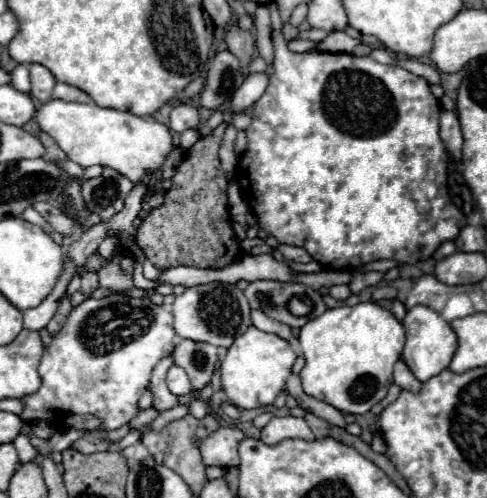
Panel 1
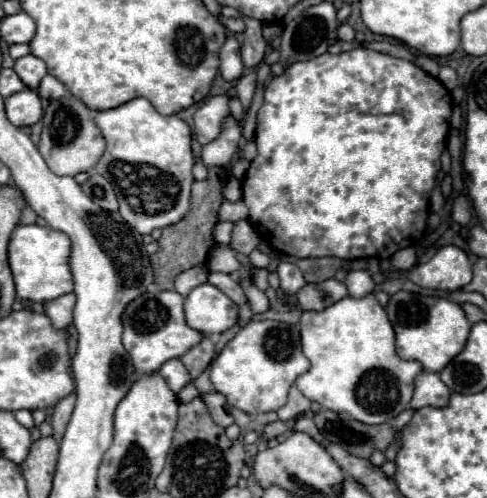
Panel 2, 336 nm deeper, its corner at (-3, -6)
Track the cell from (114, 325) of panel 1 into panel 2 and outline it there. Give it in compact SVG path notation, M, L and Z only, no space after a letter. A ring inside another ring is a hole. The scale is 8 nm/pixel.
M147 291L139 295L139 299L131 301L129 307L125 309L123 327L125 327L123 345L129 351L135 369L143 373L157 371L165 361L181 357L203 339L201 331L195 331L185 323L183 297L177 291L159 291L159 293Z

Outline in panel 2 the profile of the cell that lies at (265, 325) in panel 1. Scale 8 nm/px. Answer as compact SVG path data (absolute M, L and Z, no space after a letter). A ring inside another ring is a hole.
M209 273L209 279L207 279L207 281L209 281L211 285L215 285L215 287L219 287L227 297L235 299L237 305L241 305L241 303L247 301L241 285L239 285L231 275L227 275L227 273Z

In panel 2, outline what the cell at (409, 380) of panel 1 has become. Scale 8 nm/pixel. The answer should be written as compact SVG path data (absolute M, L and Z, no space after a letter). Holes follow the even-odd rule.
M423 371L415 381L415 395L411 399L411 407L447 407L449 395L451 393L447 391L447 387L443 387L443 381L437 373Z

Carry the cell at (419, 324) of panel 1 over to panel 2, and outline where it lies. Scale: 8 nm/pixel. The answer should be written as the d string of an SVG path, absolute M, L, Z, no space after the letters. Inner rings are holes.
M397 291L389 297L387 317L397 335L397 355L401 359L415 359L425 371L439 373L459 351L463 351L471 323L467 321L463 307L443 297L423 297L411 291Z

